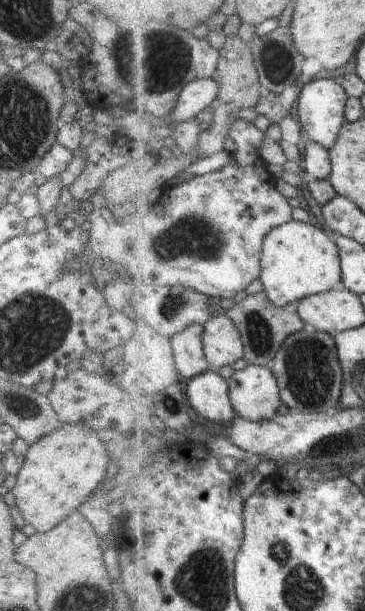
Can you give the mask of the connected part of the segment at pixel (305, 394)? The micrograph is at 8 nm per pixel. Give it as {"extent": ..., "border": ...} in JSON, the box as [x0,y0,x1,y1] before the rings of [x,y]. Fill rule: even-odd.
{"extent":[271,325,345,413],"border":[[[308,325],[303,332],[293,335],[284,344],[280,353],[271,366],[276,377],[279,378],[283,402],[289,408],[295,408],[308,413],[333,413],[340,410],[345,388],[345,373],[343,362],[340,359],[339,345],[336,336],[320,331],[314,326]]]}

